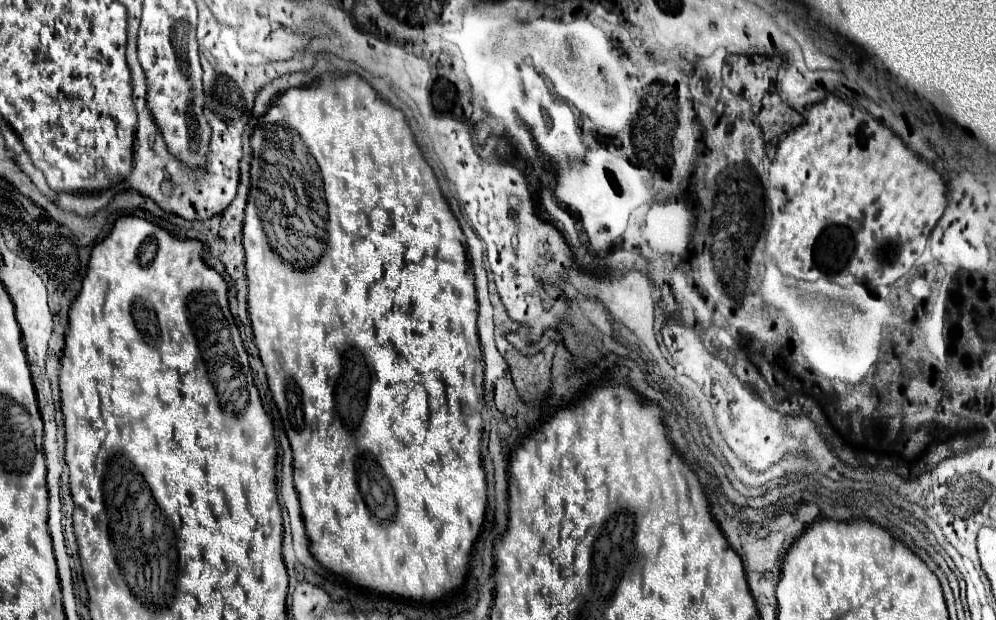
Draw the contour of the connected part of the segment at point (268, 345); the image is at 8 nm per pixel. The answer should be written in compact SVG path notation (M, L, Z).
M356 74L348 76L322 76L320 82L316 82L310 88L290 88L284 94L274 100L272 108L264 118L260 118L258 128L254 130L252 136L252 168L250 168L250 178L252 178L252 190L246 206L246 216L244 216L244 250L246 250L246 276L248 276L248 312L250 312L250 322L254 330L254 342L260 350L260 358L268 376L268 386L272 392L272 398L280 410L284 430L288 434L288 440L294 450L294 484L298 490L300 506L302 506L302 520L306 524L306 534L310 540L310 554L328 570L334 574L344 576L346 580L354 582L356 586L386 594L386 596L400 596L404 600L416 600L416 602L434 602L446 596L456 596L466 574L475 542L480 534L482 522L484 522L484 512L486 512L486 474L482 468L482 456L480 456L480 438L482 438L482 398L484 398L484 358L482 358L482 348L478 340L478 330L476 330L476 288L474 288L474 274L468 268L466 260L466 248L464 248L464 234L462 228L450 210L446 198L440 192L438 180L430 168L430 164L424 160L418 144L414 142L414 136L406 124L406 118L402 110L390 106L378 94L372 90L372 86L364 80L360 80Z

